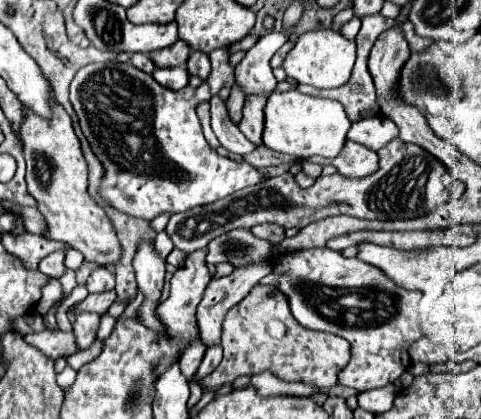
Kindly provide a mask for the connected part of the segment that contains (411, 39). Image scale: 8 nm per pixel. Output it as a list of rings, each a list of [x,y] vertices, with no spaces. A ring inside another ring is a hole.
[[[406,21],[404,23],[404,35],[406,35],[406,39],[408,39],[408,43],[410,43],[410,49],[412,51],[424,51],[426,47],[430,47],[430,39],[424,39],[424,37],[418,37],[416,33],[414,33],[414,27],[412,27],[412,23],[410,21]]]

